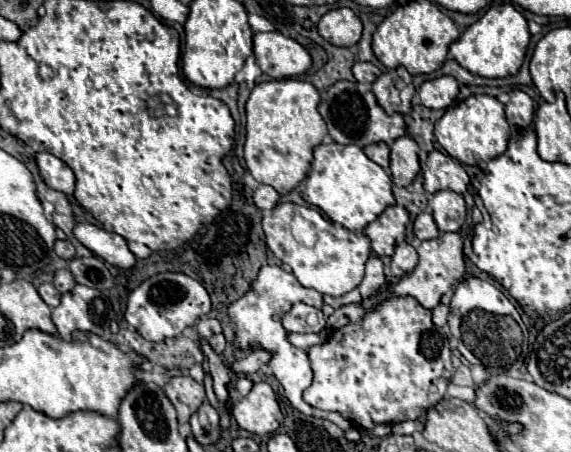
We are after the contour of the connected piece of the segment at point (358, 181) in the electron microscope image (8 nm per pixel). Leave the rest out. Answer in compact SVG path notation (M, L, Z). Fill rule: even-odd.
M336 142L314 148L314 160L302 196L308 204L318 206L330 220L342 224L350 232L362 232L386 206L394 204L390 176L372 162L362 148L342 146Z

